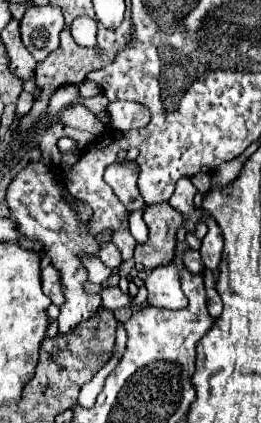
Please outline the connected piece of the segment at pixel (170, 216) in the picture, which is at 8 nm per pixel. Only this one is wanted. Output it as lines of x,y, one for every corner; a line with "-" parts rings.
161,202
147,206
143,218
149,226
149,240
145,244
137,244
135,258
143,264
145,270
155,270
159,266
171,264
175,232
183,224
183,216
171,208
169,202

